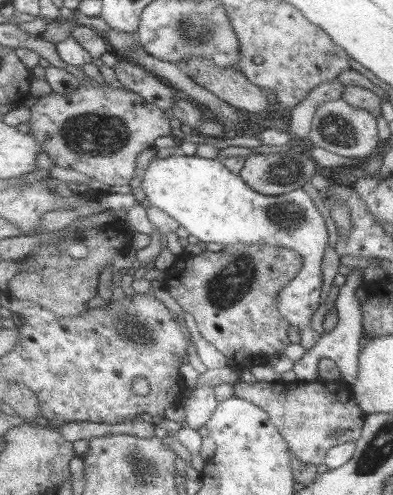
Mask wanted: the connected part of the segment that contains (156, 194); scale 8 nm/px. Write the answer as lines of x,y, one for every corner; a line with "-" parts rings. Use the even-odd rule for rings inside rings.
177,153
167,158
151,161
142,180
142,190
146,193
151,206
165,209
174,216
183,228
197,239
208,243
215,242
223,246
239,243
263,243
271,246
284,246
299,252
303,257
303,270
297,274
283,290
277,292
277,307
281,314
293,325
299,328
301,337
300,345
311,351
323,335
313,328
313,316
321,308
323,300
323,258
329,246
329,228
325,216
319,212
317,204
309,196
307,190
300,188
282,194
281,196
269,196
257,192
241,173
233,172
221,158
203,158
199,155
184,155

